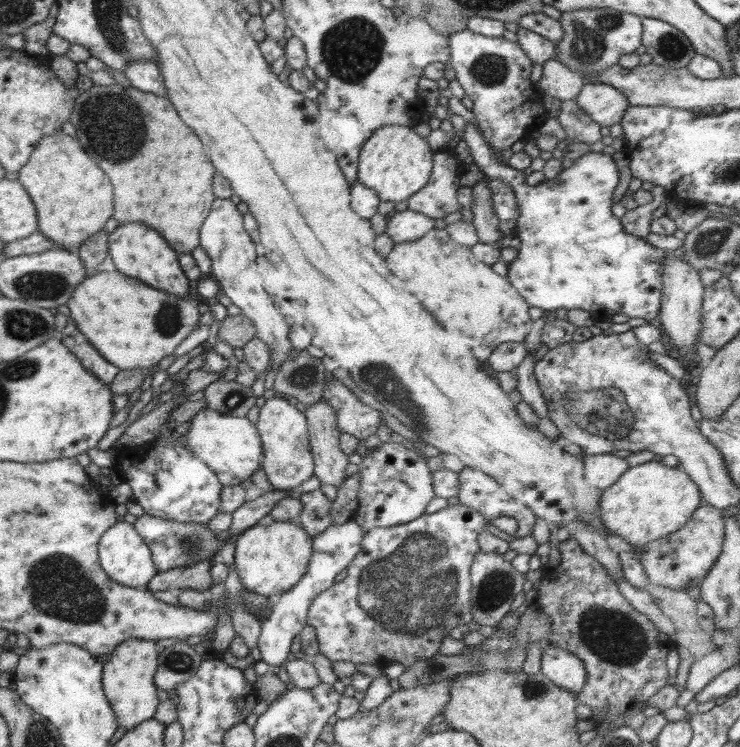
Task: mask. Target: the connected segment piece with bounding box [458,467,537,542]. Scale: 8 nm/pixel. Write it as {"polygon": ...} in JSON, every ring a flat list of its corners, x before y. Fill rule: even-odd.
{"polygon":[[466,467,459,473,459,484,458,499,460,499,460,503,470,507,470,509,474,511,478,511,478,513,486,519,487,529,494,534,494,536,498,536,498,538,502,538,502,540,506,540,506,542,512,542,512,540,516,540,516,538,524,538,524,536,528,536,528,534,532,533,532,527,537,520,534,514,532,514,532,510,530,510,528,506,524,506,522,502,510,498,510,496,506,494,506,489,498,485,498,482,494,482,494,478,490,478,488,474,484,474,484,472,480,472,480,470],[503,516,514,518,518,523,515,534,507,534,490,523,492,520]]}

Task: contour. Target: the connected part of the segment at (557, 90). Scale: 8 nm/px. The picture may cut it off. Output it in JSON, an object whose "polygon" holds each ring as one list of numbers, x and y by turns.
{"polygon":[[552,58,543,64,539,84,539,91,543,94,560,101,575,101,586,80,580,73,570,70,565,64]]}

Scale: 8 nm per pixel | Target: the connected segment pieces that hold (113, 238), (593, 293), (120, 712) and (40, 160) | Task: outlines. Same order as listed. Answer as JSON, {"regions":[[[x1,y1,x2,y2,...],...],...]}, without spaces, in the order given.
{"regions":[[[130,224,118,226,108,235,110,256,118,272,130,278,136,278,144,284,163,290,172,296,187,296,193,290,193,283,182,272,179,263,179,253,170,248,170,245,156,233,156,231,142,226]],[[472,123,466,124,461,138,474,158,474,164,487,178,499,178,515,191,519,215,512,234,520,239,520,248,518,256,508,266,507,279,530,306,537,306,544,311,582,308,598,322,607,322,606,318,614,314,644,318,649,323,657,321,661,307,665,250,626,233,621,219,612,213,612,194,618,186,618,168,612,155,590,150,577,158,569,168,562,168,554,179,545,179,539,184,529,186,525,181,527,171,499,163,493,150]],[[127,638,110,653,110,660,103,665,101,681,103,693,109,700,120,728,132,730,145,720,155,716,159,700,154,675,158,664,156,644,143,638]],[[62,129,52,136,43,136,41,142,30,155,28,162,19,170,18,181,30,195,35,204,38,231,44,237,53,240,57,246,66,250,78,251,81,244,94,234,101,232,113,216,112,184,106,174,90,160,90,156,82,150,78,140,66,135]]]}

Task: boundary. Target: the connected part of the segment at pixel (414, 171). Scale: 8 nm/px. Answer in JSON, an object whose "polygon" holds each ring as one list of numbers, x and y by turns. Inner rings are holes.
{"polygon":[[383,126,372,133,370,138,362,145,359,152,357,180,364,186,370,187,382,201,402,202,418,192,429,181,433,169,434,150,427,139,418,135,412,127,408,126]]}

